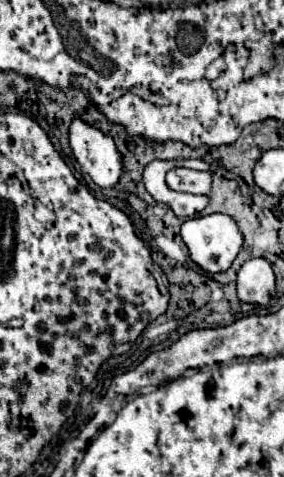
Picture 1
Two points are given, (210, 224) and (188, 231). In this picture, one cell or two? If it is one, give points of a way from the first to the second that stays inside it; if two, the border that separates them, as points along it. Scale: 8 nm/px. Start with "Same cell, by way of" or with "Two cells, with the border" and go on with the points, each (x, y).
Same cell, by way of (199, 228)

